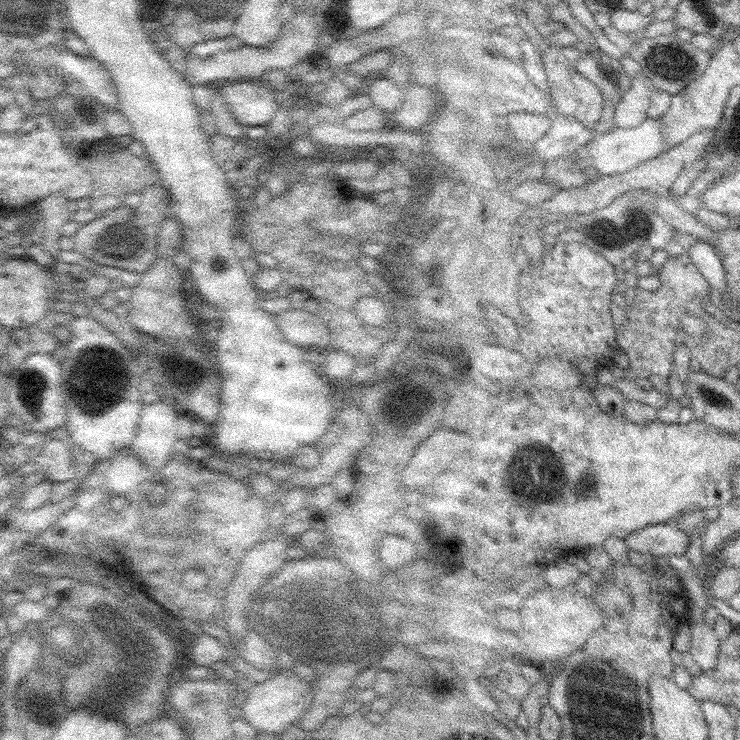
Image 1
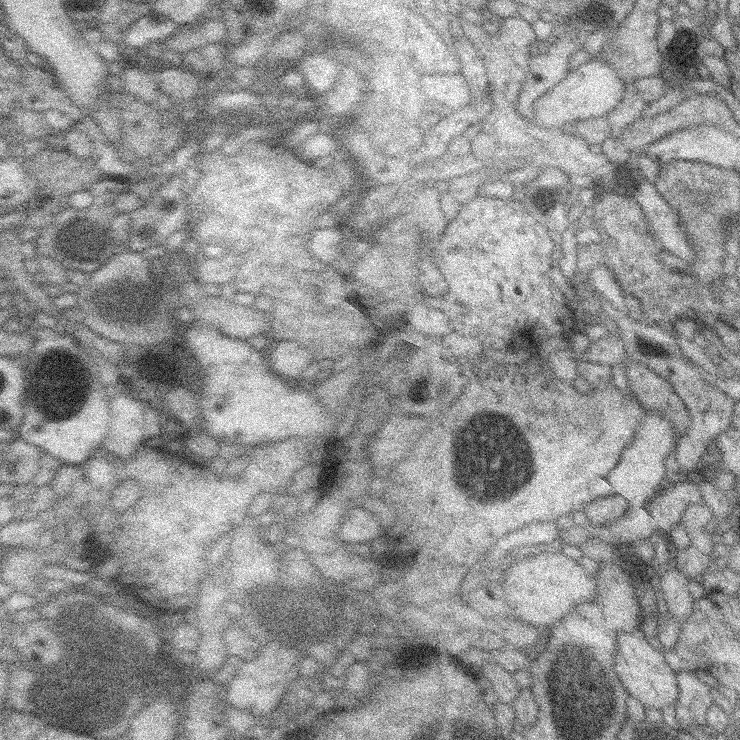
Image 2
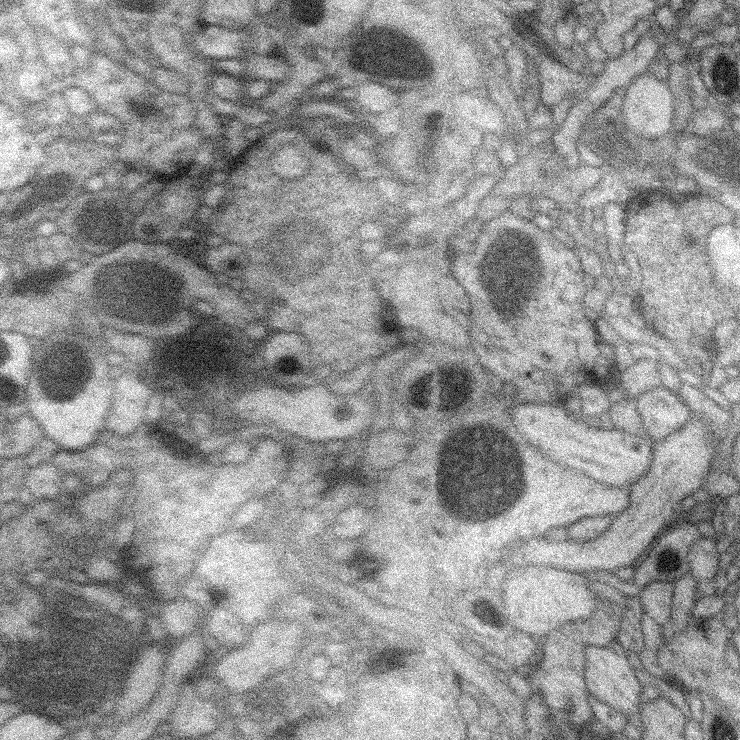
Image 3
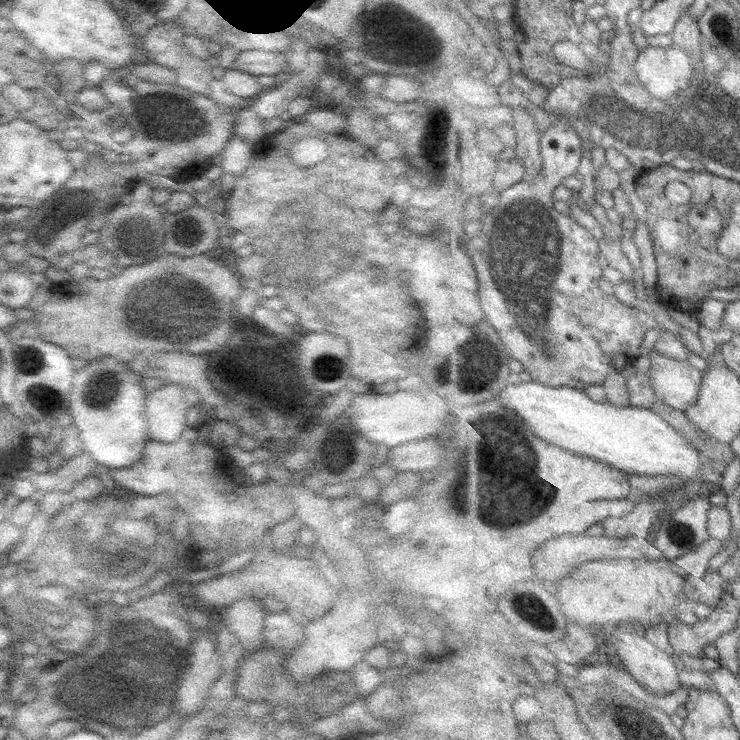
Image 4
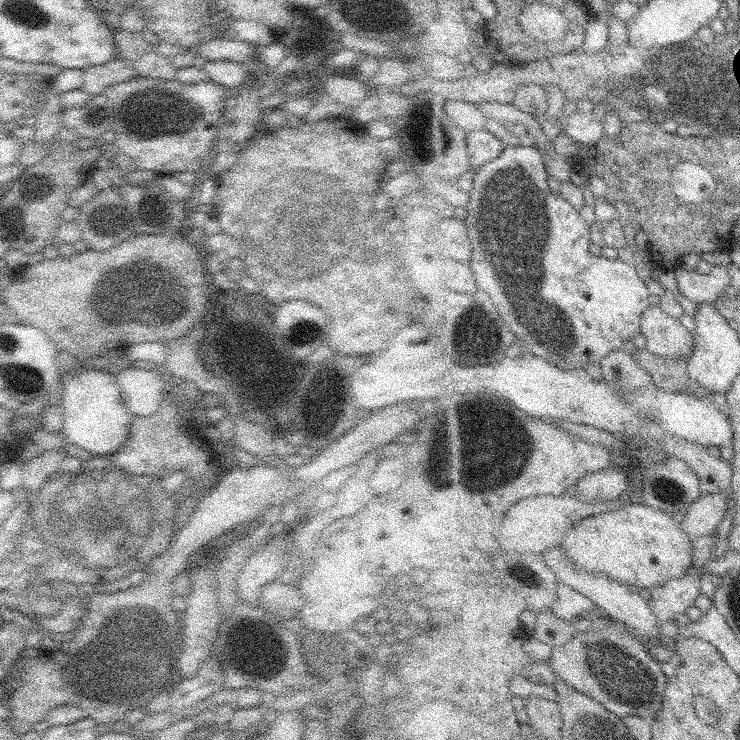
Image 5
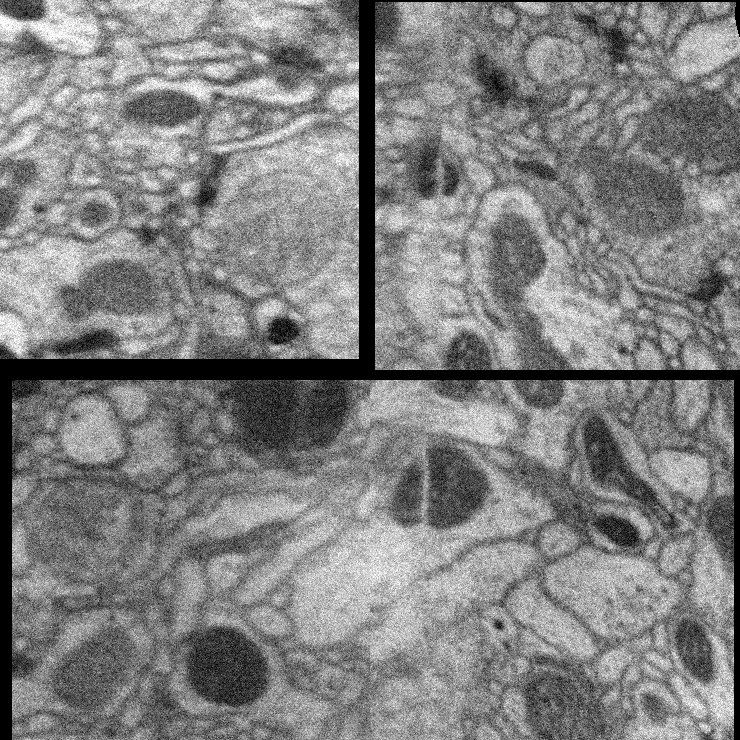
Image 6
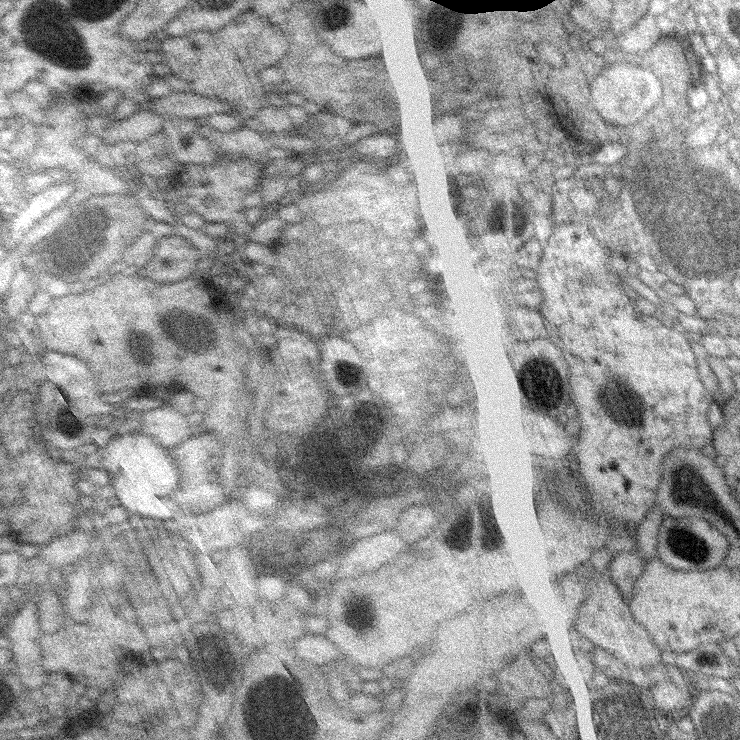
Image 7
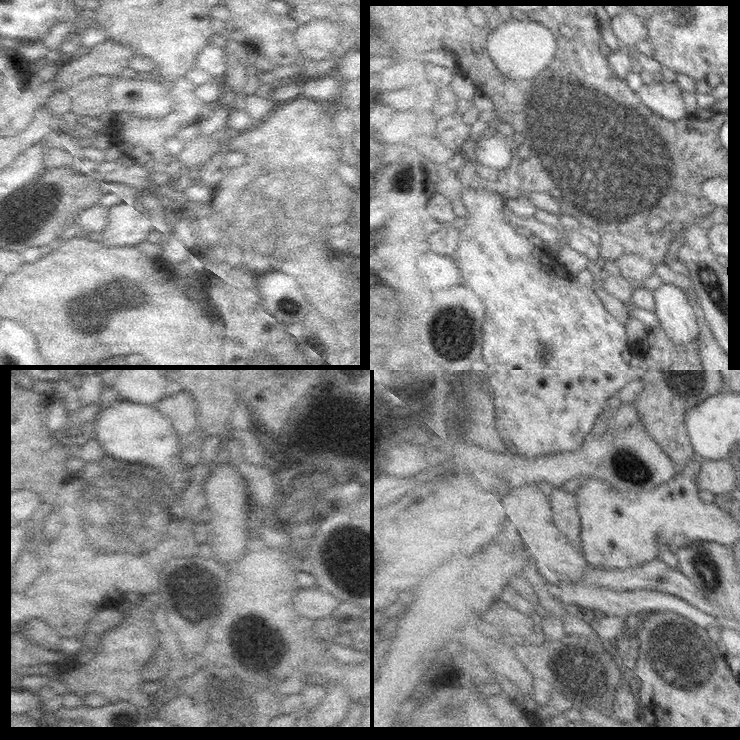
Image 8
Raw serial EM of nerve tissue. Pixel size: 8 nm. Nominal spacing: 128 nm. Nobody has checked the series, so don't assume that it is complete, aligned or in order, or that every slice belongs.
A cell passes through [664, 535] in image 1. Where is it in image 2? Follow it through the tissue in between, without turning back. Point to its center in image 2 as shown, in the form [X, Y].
[605, 511]

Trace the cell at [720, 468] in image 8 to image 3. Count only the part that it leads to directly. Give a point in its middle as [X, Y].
[657, 600]

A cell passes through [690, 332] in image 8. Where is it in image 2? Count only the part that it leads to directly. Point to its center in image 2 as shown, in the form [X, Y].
[641, 475]

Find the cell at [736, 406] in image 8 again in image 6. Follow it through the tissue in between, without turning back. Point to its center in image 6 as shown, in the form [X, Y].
[689, 475]

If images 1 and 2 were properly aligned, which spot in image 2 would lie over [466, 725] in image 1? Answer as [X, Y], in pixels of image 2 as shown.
[444, 705]

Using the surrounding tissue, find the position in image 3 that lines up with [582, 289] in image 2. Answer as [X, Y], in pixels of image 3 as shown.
[608, 324]

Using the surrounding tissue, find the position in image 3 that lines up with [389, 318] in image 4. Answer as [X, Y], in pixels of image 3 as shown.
[374, 331]

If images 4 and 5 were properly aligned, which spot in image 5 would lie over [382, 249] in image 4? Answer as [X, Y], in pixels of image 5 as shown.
[371, 229]

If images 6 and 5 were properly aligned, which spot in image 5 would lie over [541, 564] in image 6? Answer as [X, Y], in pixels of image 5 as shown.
[575, 522]

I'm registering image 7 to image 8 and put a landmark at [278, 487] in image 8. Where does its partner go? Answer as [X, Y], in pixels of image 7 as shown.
[291, 535]

